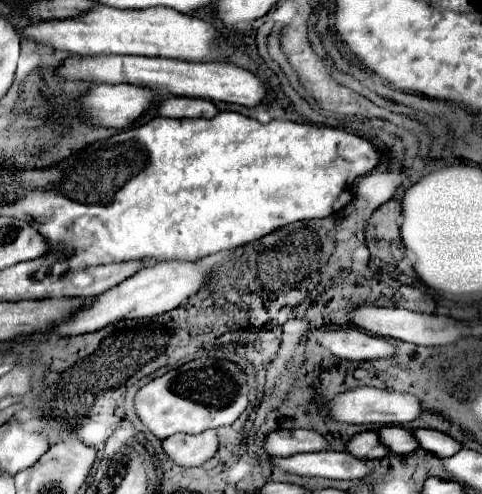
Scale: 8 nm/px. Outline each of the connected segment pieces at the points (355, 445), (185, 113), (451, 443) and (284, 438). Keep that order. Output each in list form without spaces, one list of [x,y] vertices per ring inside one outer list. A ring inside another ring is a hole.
[[[359,433],[355,435],[349,445],[347,445],[347,451],[363,461],[367,459],[381,459],[381,457],[387,457],[391,455],[391,451],[385,447],[385,443],[379,439],[377,433]]]
[[[169,97],[163,99],[157,107],[161,117],[175,117],[175,119],[185,119],[185,117],[215,117],[219,113],[217,105],[207,99],[189,99],[189,97]]]
[[[415,429],[413,435],[417,437],[417,441],[421,443],[423,449],[427,449],[429,453],[443,457],[443,459],[451,457],[463,449],[463,445],[459,441],[455,441],[453,437],[449,437],[441,431],[435,431],[435,429]]]
[[[293,429],[293,431],[273,431],[265,437],[265,449],[273,457],[289,457],[299,453],[327,451],[329,443],[311,429]]]

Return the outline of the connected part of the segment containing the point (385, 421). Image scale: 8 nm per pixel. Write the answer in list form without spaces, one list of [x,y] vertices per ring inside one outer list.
[[[361,387],[347,393],[337,395],[331,401],[331,415],[343,423],[375,423],[375,425],[405,425],[417,419],[423,411],[421,401],[411,393],[399,391],[383,391],[375,387]]]

